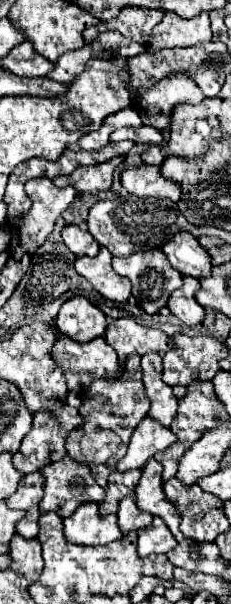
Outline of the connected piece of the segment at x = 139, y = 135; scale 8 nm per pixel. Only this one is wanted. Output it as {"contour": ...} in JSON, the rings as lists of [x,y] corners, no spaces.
{"contour":[[[142,125],[140,128],[121,128],[110,135],[110,140],[113,142],[125,139],[131,140],[135,144],[152,143],[152,145],[160,145],[160,143],[164,141],[164,137],[162,137],[162,133],[160,133],[158,129],[154,129],[154,127],[146,127],[146,125]]]}

